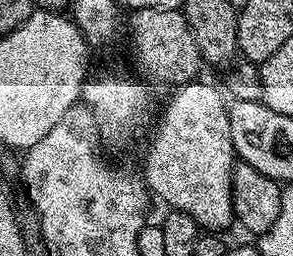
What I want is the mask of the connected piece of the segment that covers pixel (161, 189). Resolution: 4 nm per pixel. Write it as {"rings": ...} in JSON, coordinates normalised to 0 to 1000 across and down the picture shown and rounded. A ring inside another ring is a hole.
{"rings":[[[652,316],[590,344],[567,422],[539,449],[512,578],[498,590],[498,668],[491,711],[539,777],[556,777],[570,813],[628,824],[672,863],[679,891],[717,910],[768,906],[782,871],[802,867],[792,801],[792,676],[805,609],[785,516],[785,441],[775,391],[758,391],[761,359],[693,316]]]}

